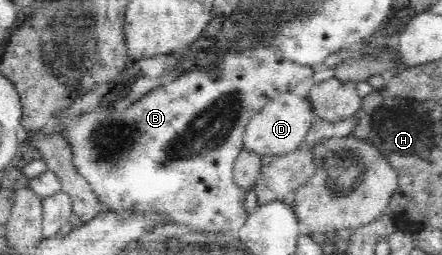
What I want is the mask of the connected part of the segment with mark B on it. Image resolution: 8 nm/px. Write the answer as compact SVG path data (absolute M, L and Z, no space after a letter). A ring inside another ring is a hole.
M256 48L251 50L243 50L243 52L227 52L219 64L201 70L189 70L185 74L181 74L179 78L171 80L169 84L158 82L154 85L153 90L145 94L143 98L132 102L129 108L125 110L111 110L107 108L105 112L89 112L83 114L73 127L67 128L62 133L67 145L73 151L73 163L75 163L76 171L83 175L87 182L91 185L100 203L104 205L104 210L126 210L127 212L134 212L135 215L147 215L149 212L156 212L157 215L167 215L167 219L175 224L183 224L189 228L195 228L203 231L211 231L211 233L235 233L245 225L248 218L247 208L245 207L246 193L241 186L233 181L233 169L239 154L244 151L244 138L246 127L249 125L251 118L254 118L269 102L271 99L276 98L278 95L290 92L300 82L310 80L313 77L314 71L311 66L305 66L291 62L283 58L276 50L272 48Z

